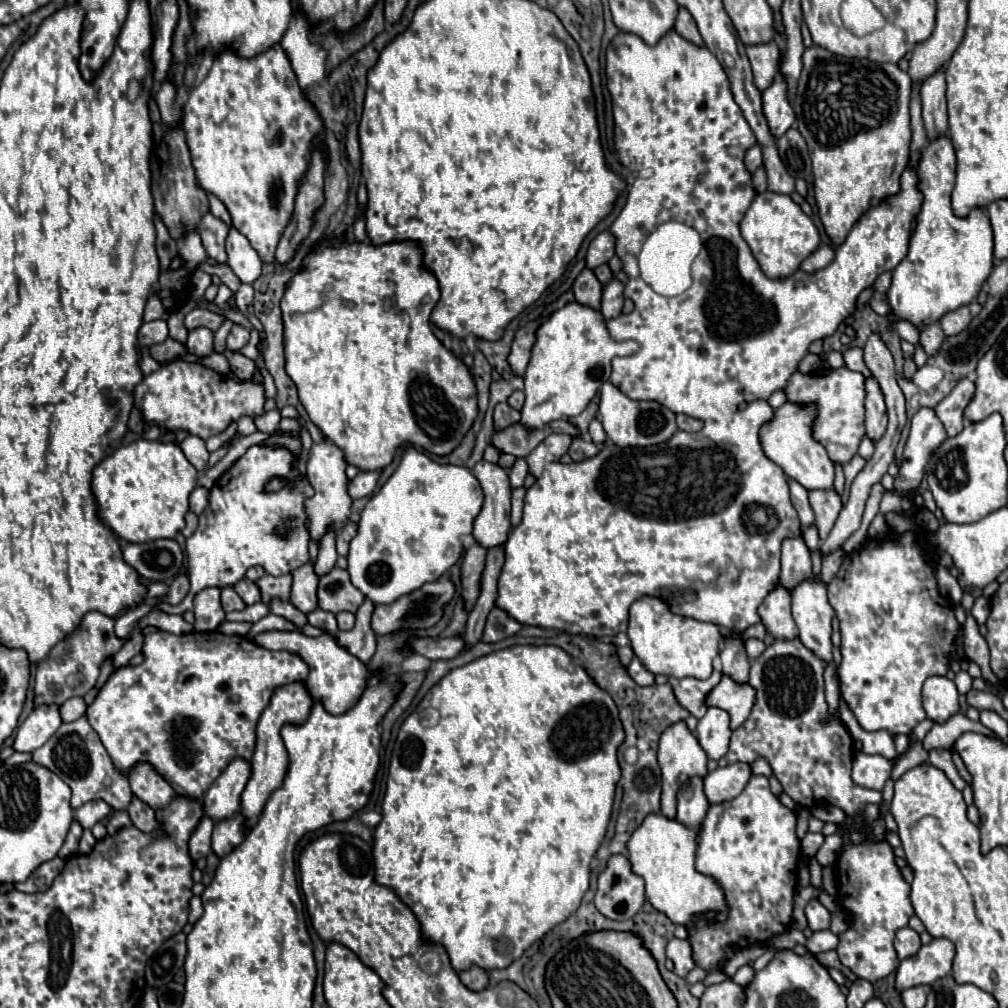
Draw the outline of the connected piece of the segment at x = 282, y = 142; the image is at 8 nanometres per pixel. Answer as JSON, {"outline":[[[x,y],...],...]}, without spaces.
{"outline":[[[276,44],[268,52],[262,52],[250,60],[240,58],[230,50],[216,56],[204,82],[198,84],[188,96],[182,128],[188,138],[200,186],[226,204],[232,214],[234,228],[238,228],[252,242],[252,248],[258,252],[262,262],[274,262],[276,244],[292,218],[296,184],[300,184],[300,176],[308,170],[312,140],[316,138],[316,132],[322,130],[322,120],[316,108],[302,94],[282,46]]]}

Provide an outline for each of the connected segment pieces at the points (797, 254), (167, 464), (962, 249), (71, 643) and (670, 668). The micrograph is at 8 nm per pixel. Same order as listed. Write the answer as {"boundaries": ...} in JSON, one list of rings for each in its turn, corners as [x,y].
{"boundaries":[[[[762,192],[756,196],[740,222],[740,230],[764,274],[778,280],[792,276],[802,260],[806,260],[820,244],[820,234],[812,218],[808,218],[790,196],[776,192]]],[[[134,440],[128,446],[118,448],[112,456],[104,458],[92,472],[92,494],[96,498],[98,518],[126,542],[148,542],[160,538],[174,538],[184,528],[184,516],[188,512],[188,496],[196,488],[196,468],[186,460],[180,446],[174,442],[160,444],[148,440]]],[[[940,136],[932,140],[922,152],[918,166],[920,190],[924,194],[922,210],[916,216],[916,230],[910,238],[910,250],[906,258],[892,270],[892,282],[886,292],[890,306],[890,322],[912,322],[918,330],[928,320],[940,320],[946,312],[970,304],[982,284],[992,272],[992,226],[980,208],[974,208],[966,218],[958,218],[950,206],[950,192],[954,188],[956,154],[950,138]]],[[[88,612],[80,626],[64,640],[60,642],[50,656],[38,664],[36,670],[36,686],[34,686],[34,708],[42,704],[64,704],[68,698],[84,696],[88,690],[94,688],[100,666],[106,658],[112,658],[124,644],[124,638],[118,638],[114,634],[114,620],[100,614],[100,612]]],[[[644,596],[630,606],[628,638],[634,648],[634,654],[652,674],[664,674],[676,678],[692,676],[698,680],[706,680],[712,674],[712,660],[720,652],[722,634],[716,624],[676,616],[668,610],[668,606],[662,600]]]]}

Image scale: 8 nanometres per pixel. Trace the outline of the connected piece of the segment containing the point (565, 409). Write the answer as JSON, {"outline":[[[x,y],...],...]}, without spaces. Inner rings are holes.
{"outline":[[[570,302],[552,314],[548,322],[538,328],[538,338],[532,348],[532,358],[524,374],[526,402],[520,410],[520,424],[526,428],[546,426],[552,420],[572,418],[580,414],[600,388],[600,380],[590,376],[592,370],[602,370],[602,378],[610,374],[610,360],[614,356],[630,356],[634,342],[614,342],[604,330],[604,318],[600,312]]]}

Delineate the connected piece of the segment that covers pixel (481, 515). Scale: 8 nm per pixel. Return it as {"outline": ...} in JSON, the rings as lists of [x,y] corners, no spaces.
{"outline":[[[480,460],[472,474],[482,486],[484,504],[474,520],[474,538],[476,542],[490,550],[494,546],[502,546],[508,540],[512,530],[510,526],[510,480],[508,474],[492,462]]]}

